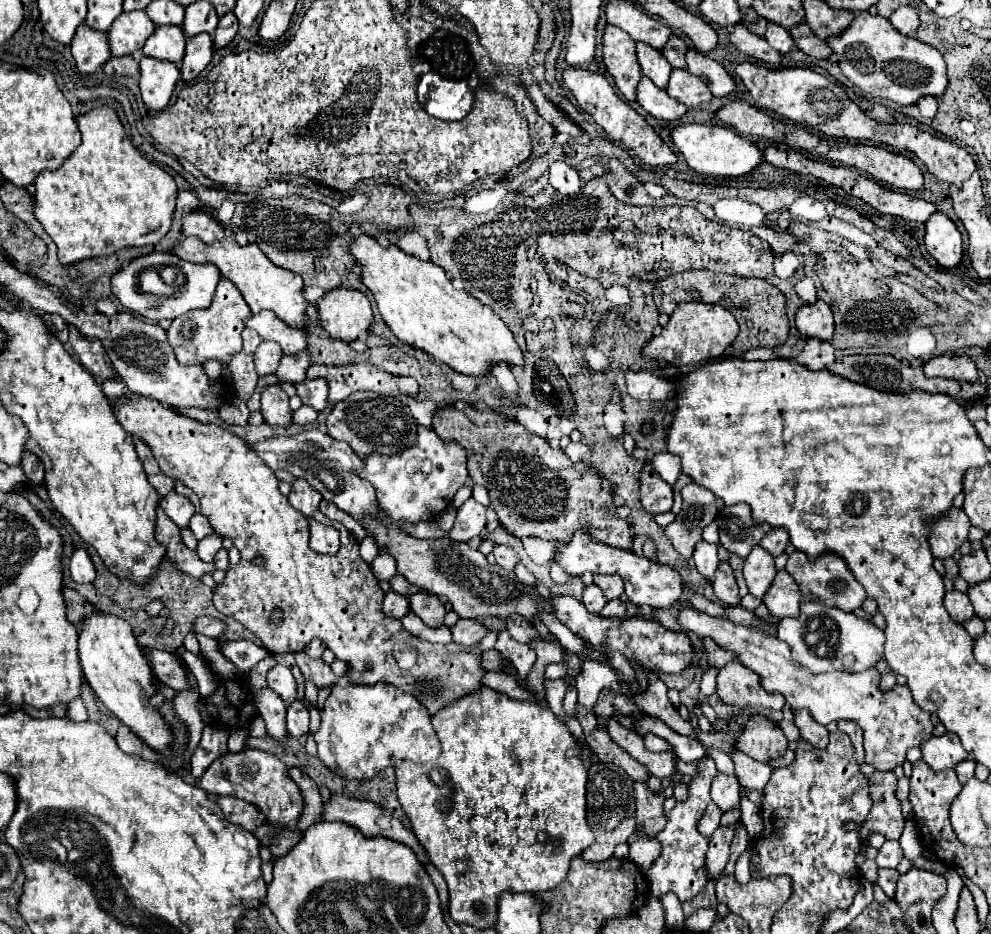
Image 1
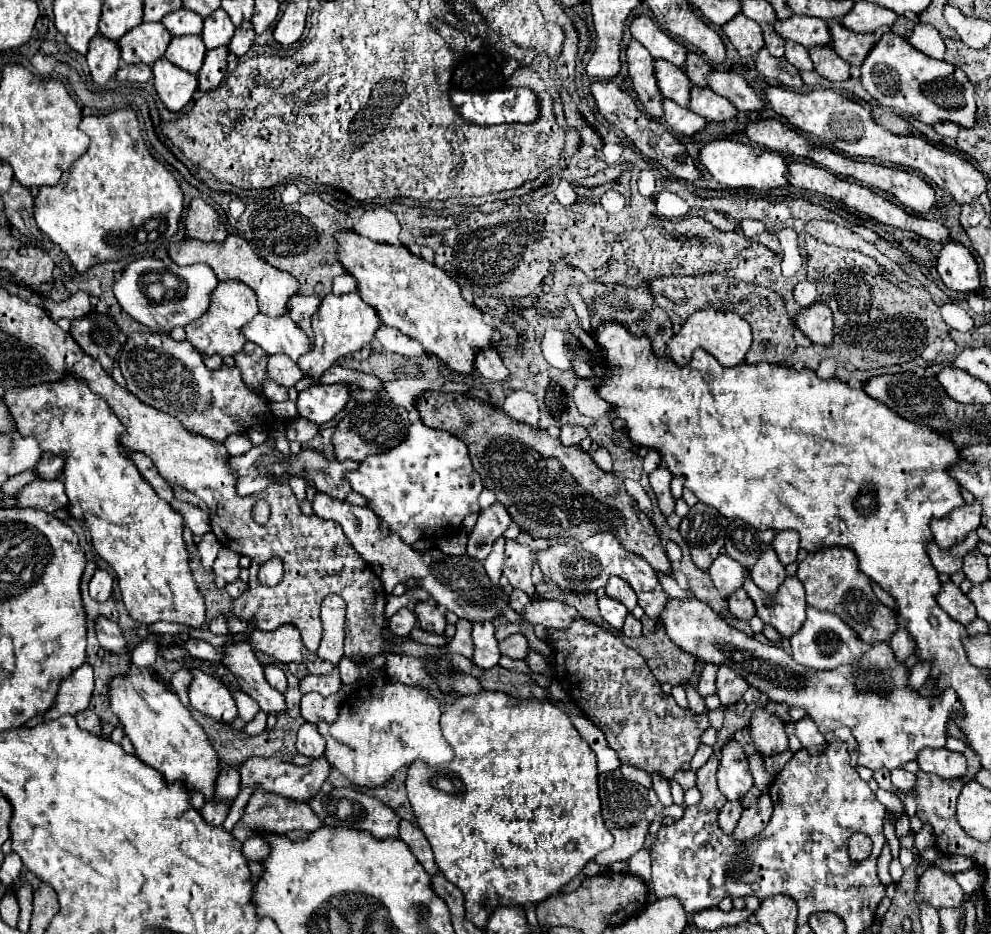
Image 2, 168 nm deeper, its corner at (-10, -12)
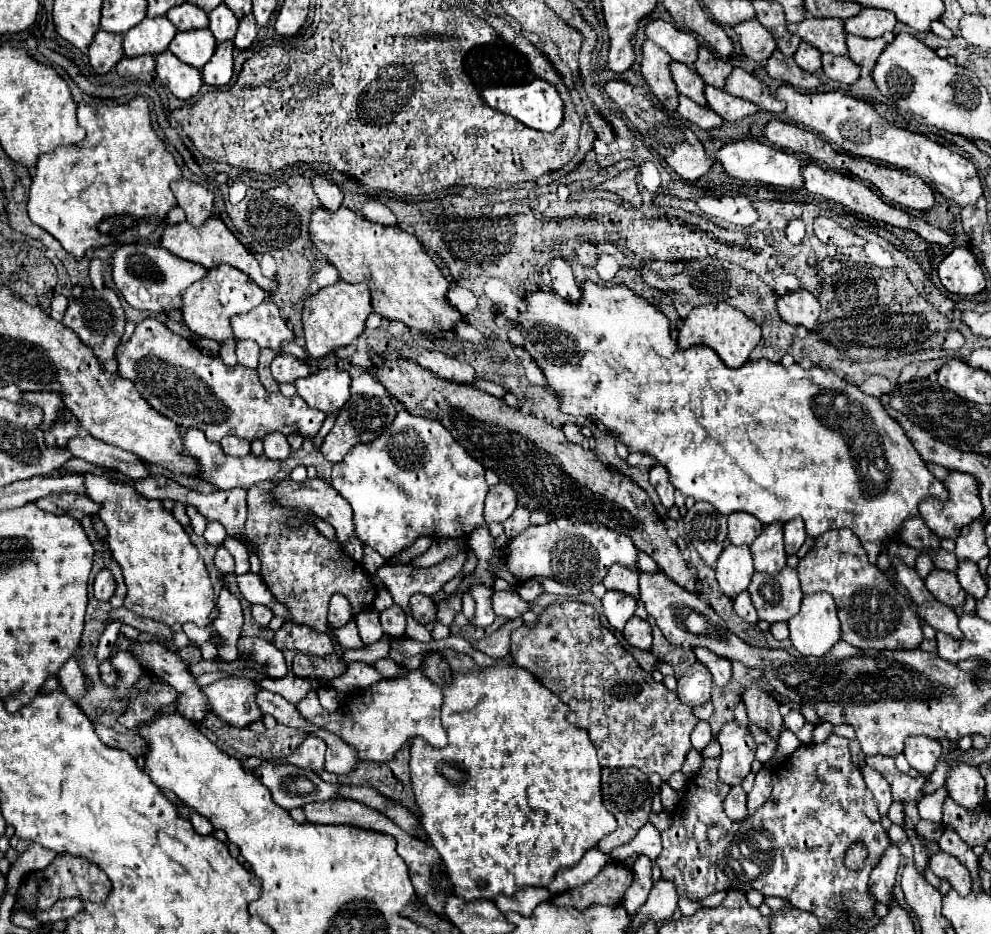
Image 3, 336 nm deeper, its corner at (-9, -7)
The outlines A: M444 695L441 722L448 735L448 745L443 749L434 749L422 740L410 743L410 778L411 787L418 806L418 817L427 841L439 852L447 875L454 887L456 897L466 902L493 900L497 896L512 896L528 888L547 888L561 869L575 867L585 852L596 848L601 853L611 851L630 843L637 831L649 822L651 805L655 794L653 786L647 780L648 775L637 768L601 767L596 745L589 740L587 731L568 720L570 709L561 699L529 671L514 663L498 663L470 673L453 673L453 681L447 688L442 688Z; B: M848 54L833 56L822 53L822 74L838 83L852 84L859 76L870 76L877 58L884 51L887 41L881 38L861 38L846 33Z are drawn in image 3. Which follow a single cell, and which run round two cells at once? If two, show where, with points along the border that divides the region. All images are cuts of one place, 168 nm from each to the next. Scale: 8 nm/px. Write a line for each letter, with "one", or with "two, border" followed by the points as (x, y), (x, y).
A: two, border (602, 768), (600, 777), (602, 804), (617, 824), (616, 828), (606, 835), (596, 847)
B: two, border (848, 54), (860, 68), (860, 75)

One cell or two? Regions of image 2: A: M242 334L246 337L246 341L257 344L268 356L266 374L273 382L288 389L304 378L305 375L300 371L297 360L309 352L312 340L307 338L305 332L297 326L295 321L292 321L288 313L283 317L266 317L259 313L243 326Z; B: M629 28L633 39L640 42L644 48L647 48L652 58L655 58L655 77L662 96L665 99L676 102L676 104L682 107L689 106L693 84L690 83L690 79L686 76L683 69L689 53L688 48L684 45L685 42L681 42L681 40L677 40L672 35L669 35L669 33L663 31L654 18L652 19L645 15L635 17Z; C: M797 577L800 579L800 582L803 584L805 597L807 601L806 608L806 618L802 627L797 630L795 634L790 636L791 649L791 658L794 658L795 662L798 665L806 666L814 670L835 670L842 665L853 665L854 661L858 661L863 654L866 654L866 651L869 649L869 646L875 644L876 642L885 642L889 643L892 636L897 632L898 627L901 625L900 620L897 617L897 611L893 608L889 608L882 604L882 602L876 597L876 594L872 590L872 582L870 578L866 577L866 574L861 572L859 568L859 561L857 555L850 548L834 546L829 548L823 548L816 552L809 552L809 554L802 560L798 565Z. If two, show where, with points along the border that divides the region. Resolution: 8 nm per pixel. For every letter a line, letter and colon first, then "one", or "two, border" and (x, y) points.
A: two, border (268, 357), (273, 353), (283, 353), (296, 362)
B: two, border (655, 60), (667, 60), (682, 67)
C: two, border (807, 605), (835, 613), (863, 641), (871, 644)

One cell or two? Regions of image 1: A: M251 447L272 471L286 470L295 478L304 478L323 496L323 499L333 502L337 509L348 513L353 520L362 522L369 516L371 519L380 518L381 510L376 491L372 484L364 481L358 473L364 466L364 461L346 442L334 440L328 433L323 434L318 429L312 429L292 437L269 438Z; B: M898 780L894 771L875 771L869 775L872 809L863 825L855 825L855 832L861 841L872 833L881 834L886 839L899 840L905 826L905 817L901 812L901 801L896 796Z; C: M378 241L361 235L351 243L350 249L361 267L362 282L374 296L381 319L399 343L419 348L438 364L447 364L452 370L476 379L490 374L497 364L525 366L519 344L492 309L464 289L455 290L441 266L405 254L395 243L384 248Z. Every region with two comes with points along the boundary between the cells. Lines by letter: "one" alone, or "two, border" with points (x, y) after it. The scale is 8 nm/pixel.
A: one
B: one
C: one

